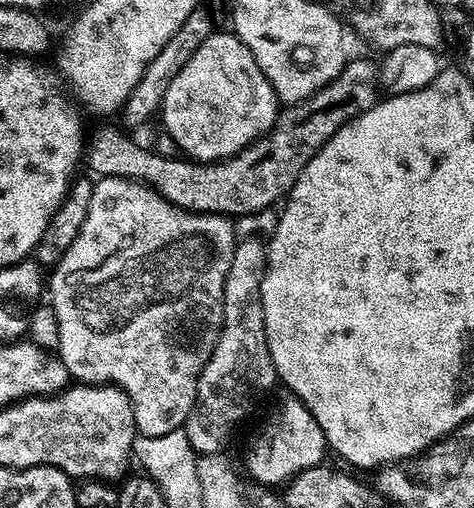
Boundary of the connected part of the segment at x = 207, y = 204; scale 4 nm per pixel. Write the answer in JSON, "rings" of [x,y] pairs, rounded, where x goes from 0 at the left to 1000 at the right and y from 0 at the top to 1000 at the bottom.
{"rings":[[[755,114],[749,118],[732,120],[730,132],[719,138],[717,144],[705,152],[705,156],[692,163],[684,173],[669,177],[658,189],[650,189],[639,201],[624,201],[605,207],[601,215],[589,222],[586,236],[580,240],[576,252],[561,262],[559,268],[542,272],[538,280],[527,281],[519,287],[504,303],[492,303],[487,311],[462,311],[458,319],[420,319],[416,315],[395,315],[390,309],[373,307],[369,311],[348,311],[346,307],[327,301],[323,293],[312,291],[306,295],[291,280],[281,280],[266,264],[247,264],[245,258],[232,256],[226,264],[207,264],[198,272],[198,289],[188,289],[186,295],[186,319],[190,311],[190,327],[200,335],[200,344],[213,346],[217,350],[278,350],[285,354],[297,354],[314,362],[333,384],[342,390],[352,390],[365,406],[378,406],[384,413],[407,413],[414,421],[466,421],[470,425],[508,425],[515,421],[544,421],[553,413],[572,411],[580,402],[576,398],[593,400],[601,392],[603,384],[610,382],[612,372],[624,362],[624,354],[633,346],[633,339],[643,327],[648,327],[658,315],[658,307],[669,295],[684,285],[694,272],[707,264],[707,260],[719,252],[726,244],[734,244],[745,232],[753,232],[755,226],[776,220],[789,203],[800,199],[802,193],[802,171],[793,159],[793,130],[785,120],[778,122],[772,114]]]}

